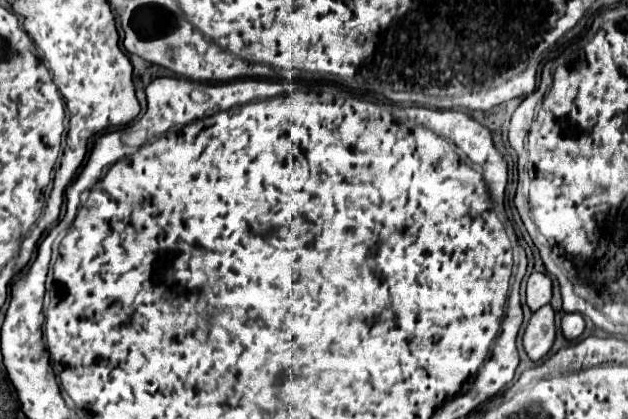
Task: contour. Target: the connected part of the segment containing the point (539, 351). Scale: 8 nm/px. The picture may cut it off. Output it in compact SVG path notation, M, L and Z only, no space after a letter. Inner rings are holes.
M551 305L541 307L529 319L529 325L523 333L523 349L531 361L539 361L545 357L555 339L555 323L553 323L553 309Z

